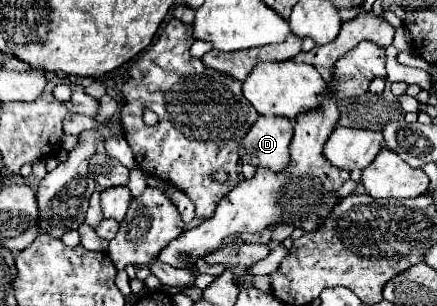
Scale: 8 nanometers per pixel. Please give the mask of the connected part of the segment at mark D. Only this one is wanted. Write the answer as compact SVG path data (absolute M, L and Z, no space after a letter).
M259 115L255 125L241 141L239 159L255 169L265 167L269 171L283 171L289 163L289 145L293 139L293 123L285 117Z

